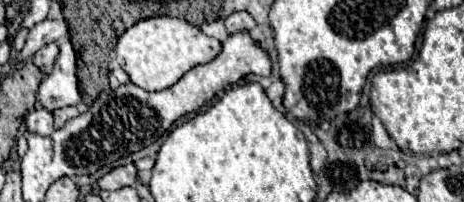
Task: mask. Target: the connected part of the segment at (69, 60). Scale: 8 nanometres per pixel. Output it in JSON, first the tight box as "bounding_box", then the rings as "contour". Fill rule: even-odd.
{"bounding_box":[37,38,81,110],"contour":[[[69,38],[59,40],[59,56],[51,74],[47,74],[37,90],[37,100],[47,110],[75,106],[81,102],[77,84],[77,56]]]}

